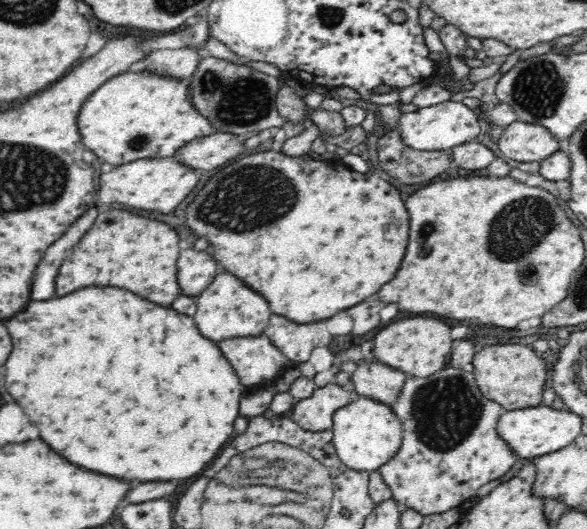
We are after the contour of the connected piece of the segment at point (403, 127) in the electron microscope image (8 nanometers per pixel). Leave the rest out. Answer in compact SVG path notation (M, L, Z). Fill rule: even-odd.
M452 100L401 114L397 127L403 143L421 151L450 151L455 146L475 140L480 130L475 111L463 102Z

